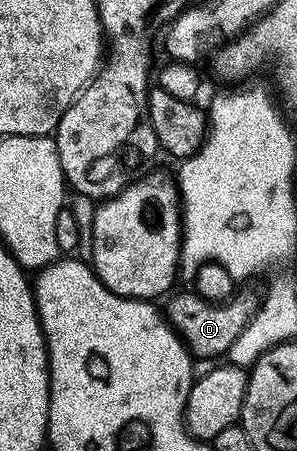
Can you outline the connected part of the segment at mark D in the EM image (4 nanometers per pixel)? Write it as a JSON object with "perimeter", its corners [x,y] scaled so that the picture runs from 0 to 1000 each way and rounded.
{"perimeter":[[[845,641],[825,643],[822,650],[818,643],[795,647],[778,665],[734,672],[697,667],[653,645],[599,650],[559,661],[562,716],[616,749],[616,763],[643,776],[646,794],[667,796],[673,803],[680,803],[677,798],[710,800],[697,805],[734,803],[774,785],[785,761],[798,761],[798,752],[811,752],[811,743],[832,732],[838,716],[859,705],[859,696],[872,692],[879,674],[879,659],[869,659]]]}

